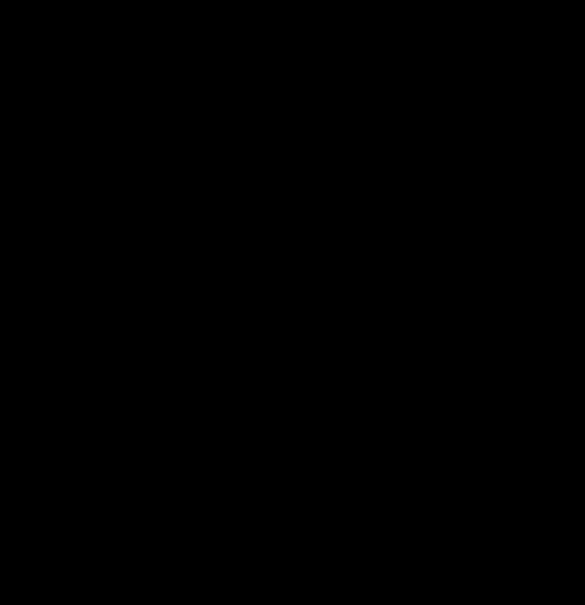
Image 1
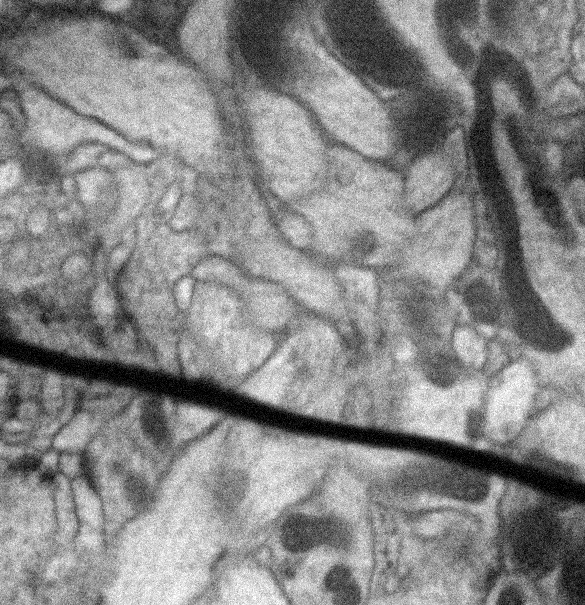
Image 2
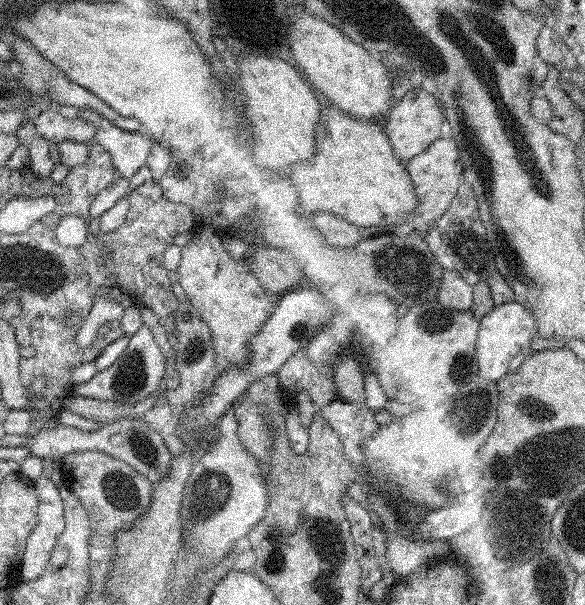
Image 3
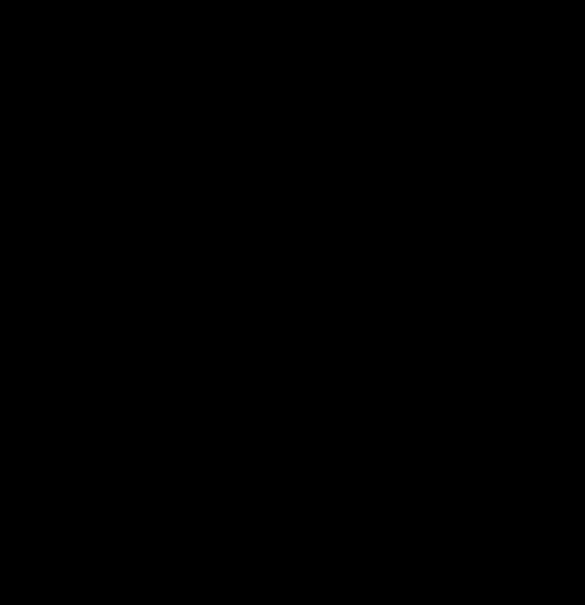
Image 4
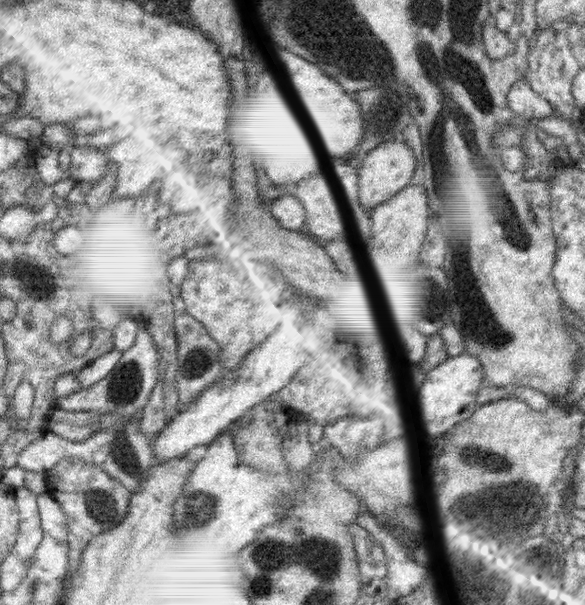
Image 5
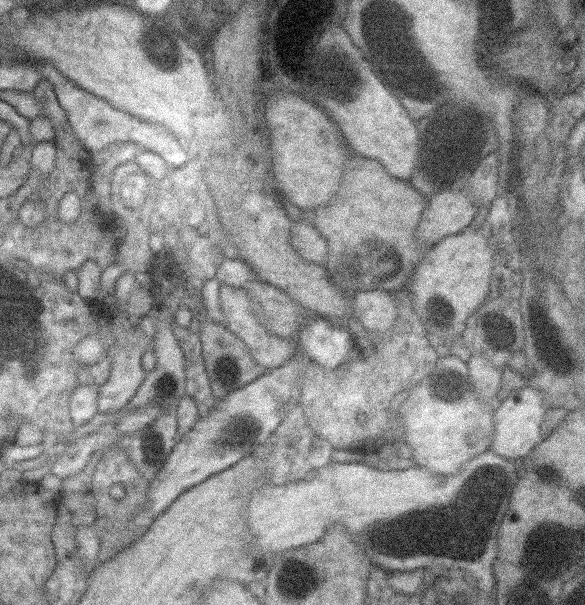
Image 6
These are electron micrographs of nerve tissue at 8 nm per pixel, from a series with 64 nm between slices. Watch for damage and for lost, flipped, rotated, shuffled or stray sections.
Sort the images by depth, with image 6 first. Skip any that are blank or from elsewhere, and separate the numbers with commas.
6, 2, 5, 3

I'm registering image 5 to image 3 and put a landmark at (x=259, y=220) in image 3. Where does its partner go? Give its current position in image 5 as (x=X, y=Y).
(x=252, y=230)

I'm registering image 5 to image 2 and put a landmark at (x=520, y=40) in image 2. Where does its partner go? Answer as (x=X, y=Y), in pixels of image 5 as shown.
(x=478, y=45)

